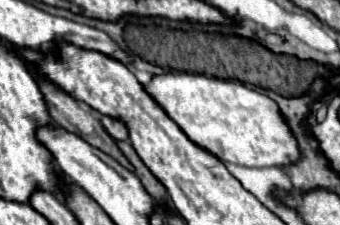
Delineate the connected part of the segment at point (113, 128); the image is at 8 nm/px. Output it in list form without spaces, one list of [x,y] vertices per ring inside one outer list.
[[[98,116],[98,120],[102,122],[102,126],[106,128],[106,132],[114,138],[114,140],[128,140],[130,136],[128,136],[128,128],[126,128],[126,124],[122,124],[120,120],[114,120],[114,118],[110,118],[110,116]]]

